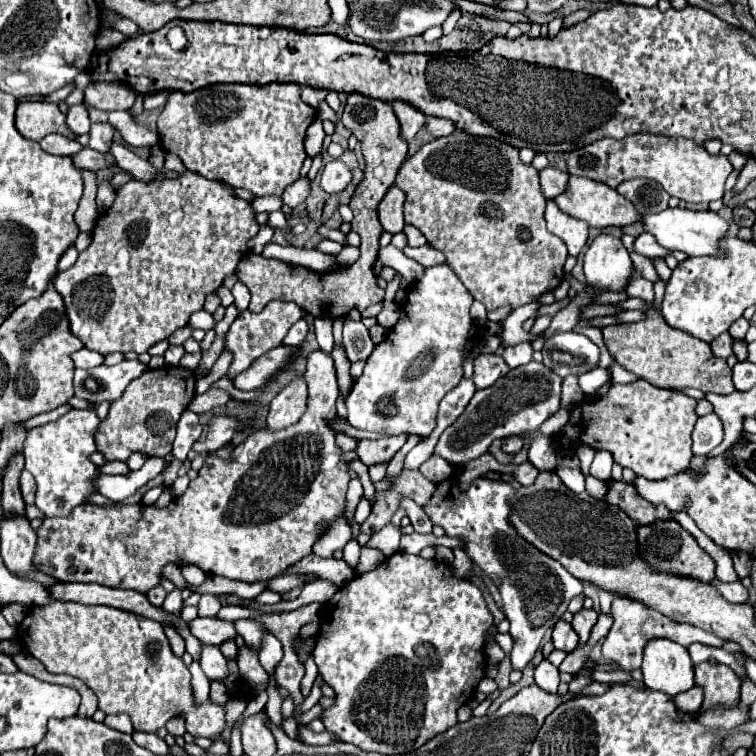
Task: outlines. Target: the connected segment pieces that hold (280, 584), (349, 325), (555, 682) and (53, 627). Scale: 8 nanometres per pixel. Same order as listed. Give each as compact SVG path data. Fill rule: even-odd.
M281 576L281 578L273 578L269 584L267 584L267 590L271 592L277 592L277 594L283 594L295 586L303 586L305 584L305 578L303 576Z
M349 318L345 320L345 326L343 326L343 344L347 350L349 362L367 360L375 346L369 336L369 330L361 322L353 322Z
M543 660L535 668L535 684L545 692L555 694L557 686L559 686L559 670L549 660Z
M49 602L43 606L31 606L25 620L17 628L19 640L25 642L27 652L37 658L51 674L71 674L81 678L99 698L99 710L105 714L125 712L131 724L139 732L157 732L173 716L183 714L187 720L187 732L191 736L215 738L225 726L225 708L207 700L195 706L191 692L191 674L181 658L173 656L169 640L159 622L149 618L117 610L111 606L85 606L77 602Z

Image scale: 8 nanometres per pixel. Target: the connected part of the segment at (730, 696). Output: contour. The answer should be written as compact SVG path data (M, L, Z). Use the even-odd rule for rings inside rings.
M703 662L695 666L695 684L705 688L705 700L703 700L705 708L711 708L715 704L733 706L739 698L741 680L735 676L731 668L723 664Z

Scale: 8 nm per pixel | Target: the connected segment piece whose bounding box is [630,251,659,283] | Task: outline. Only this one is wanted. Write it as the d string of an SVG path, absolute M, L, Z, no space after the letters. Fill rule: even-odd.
M634 251L634 254L630 254L634 265L634 276L641 276L652 283L659 280L658 274L654 268L652 259L639 255Z

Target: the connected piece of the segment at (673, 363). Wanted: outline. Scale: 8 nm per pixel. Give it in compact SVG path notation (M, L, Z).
M649 310L647 318L635 324L619 324L619 326L605 326L603 340L609 354L615 358L617 364L627 368L629 372L637 374L639 378L651 382L659 388L699 388L701 392L715 392L715 394L731 394L733 378L731 368L723 358L715 358L707 342L701 342L681 330L669 328L663 320L661 312Z

